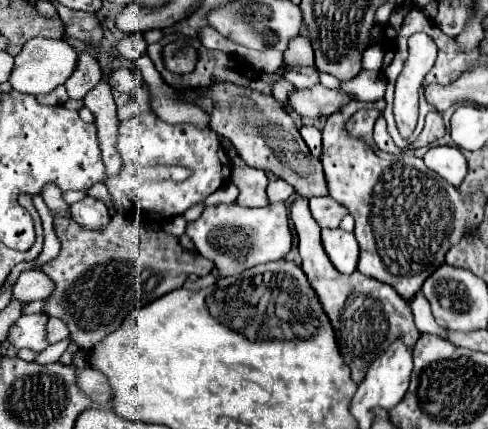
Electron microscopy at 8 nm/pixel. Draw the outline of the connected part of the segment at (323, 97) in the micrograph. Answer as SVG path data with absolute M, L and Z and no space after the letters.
M318 84L310 90L296 90L294 94L290 94L288 104L300 116L320 118L320 116L330 116L342 110L352 100L354 98L344 90L328 90Z

